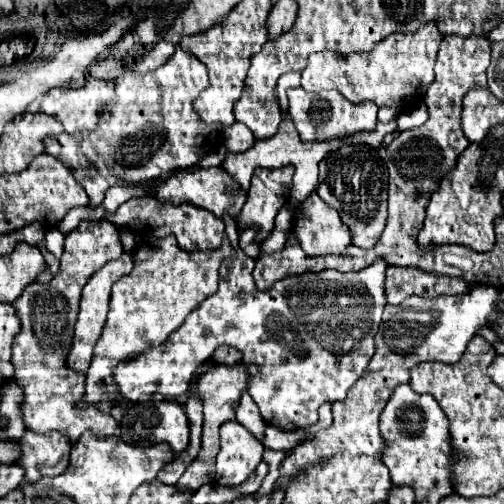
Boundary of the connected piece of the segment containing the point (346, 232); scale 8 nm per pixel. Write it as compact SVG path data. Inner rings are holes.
M316 193L298 205L294 233L308 255L344 253L352 243L350 229L344 227L336 209L324 205Z

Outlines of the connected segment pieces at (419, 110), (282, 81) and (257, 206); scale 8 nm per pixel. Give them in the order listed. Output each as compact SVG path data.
M418 105L412 111L406 111L404 115L398 117L398 131L406 131L406 129L414 129L420 127L422 123L428 121L428 107L426 105Z
M295 71L285 73L278 79L276 90L280 98L279 105L282 106L282 109L286 112L288 110L286 90L299 87L300 79L301 73Z
M294 167L256 169L248 189L246 203L238 215L240 225L258 225L258 241L264 241L274 229L276 213L288 203Z

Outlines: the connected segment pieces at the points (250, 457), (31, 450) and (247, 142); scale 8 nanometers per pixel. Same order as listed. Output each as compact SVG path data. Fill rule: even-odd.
M238 421L220 427L220 453L216 461L216 483L238 487L262 461L262 443Z
M32 431L22 437L22 459L18 465L26 471L26 481L38 481L40 477L56 477L68 467L72 443L64 435L36 435Z
M238 121L234 125L230 125L222 137L222 145L232 153L240 153L244 149L250 149L254 145L254 141L256 139L254 139L252 131L244 123L238 123Z

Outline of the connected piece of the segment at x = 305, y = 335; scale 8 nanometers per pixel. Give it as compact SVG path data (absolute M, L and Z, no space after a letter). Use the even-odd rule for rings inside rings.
M224 217L224 221L236 255L220 265L218 291L204 299L204 303L200 303L200 307L196 307L196 311L188 315L182 327L178 327L160 347L140 351L136 359L128 359L128 363L120 363L120 367L116 367L116 371L112 373L120 393L116 403L136 403L144 393L160 393L166 399L176 399L178 395L188 391L196 367L212 359L212 353L220 345L228 345L242 353L242 363L248 367L250 373L248 393L268 425L276 425L286 431L312 427L318 421L318 407L324 403L342 401L346 397L346 391L364 373L364 367L374 355L374 335L380 327L382 309L386 305L384 275L388 269L388 261L376 259L376 263L364 267L358 273L320 271L290 275L288 279L276 281L268 291L260 291L252 279L254 259L250 259L238 247L234 221L230 217Z

